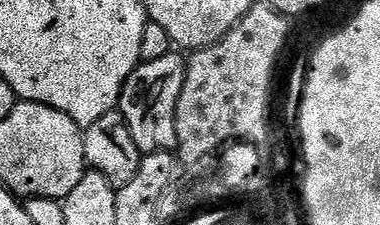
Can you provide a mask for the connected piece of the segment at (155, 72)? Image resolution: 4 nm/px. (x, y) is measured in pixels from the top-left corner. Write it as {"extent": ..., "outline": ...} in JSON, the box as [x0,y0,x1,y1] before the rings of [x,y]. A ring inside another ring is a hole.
{"extent":[117,55,185,156],"outline":[[[159,55],[156,59],[140,62],[135,72],[125,81],[119,94],[117,110],[133,137],[133,145],[144,156],[157,151],[174,152],[177,141],[177,101],[185,79],[185,59],[179,55]]]}

